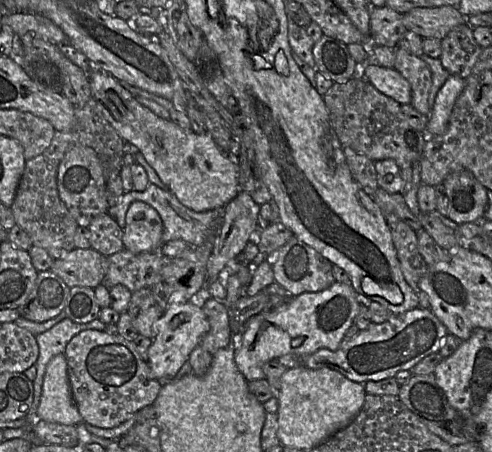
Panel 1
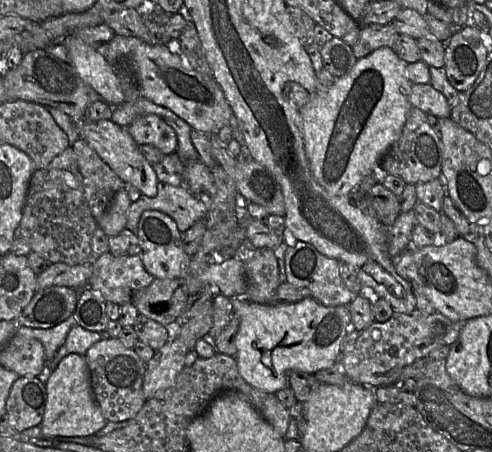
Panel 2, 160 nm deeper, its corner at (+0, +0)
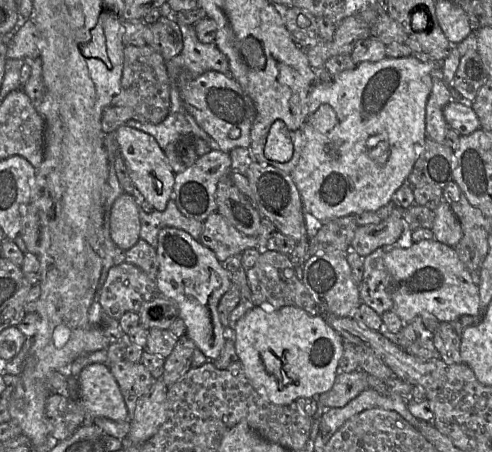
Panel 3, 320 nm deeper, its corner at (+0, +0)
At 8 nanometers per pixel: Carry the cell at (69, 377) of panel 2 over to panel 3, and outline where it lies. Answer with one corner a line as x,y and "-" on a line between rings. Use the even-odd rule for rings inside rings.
93,363
82,369
76,378
78,394
75,395
86,412
83,425
92,425
96,418
107,418
115,422
128,420
128,411
120,388
108,365

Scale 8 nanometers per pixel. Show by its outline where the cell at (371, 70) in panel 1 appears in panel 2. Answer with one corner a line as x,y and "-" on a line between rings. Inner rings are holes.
413,84
409,95
410,104
427,115
450,118
451,106
446,97
430,84

